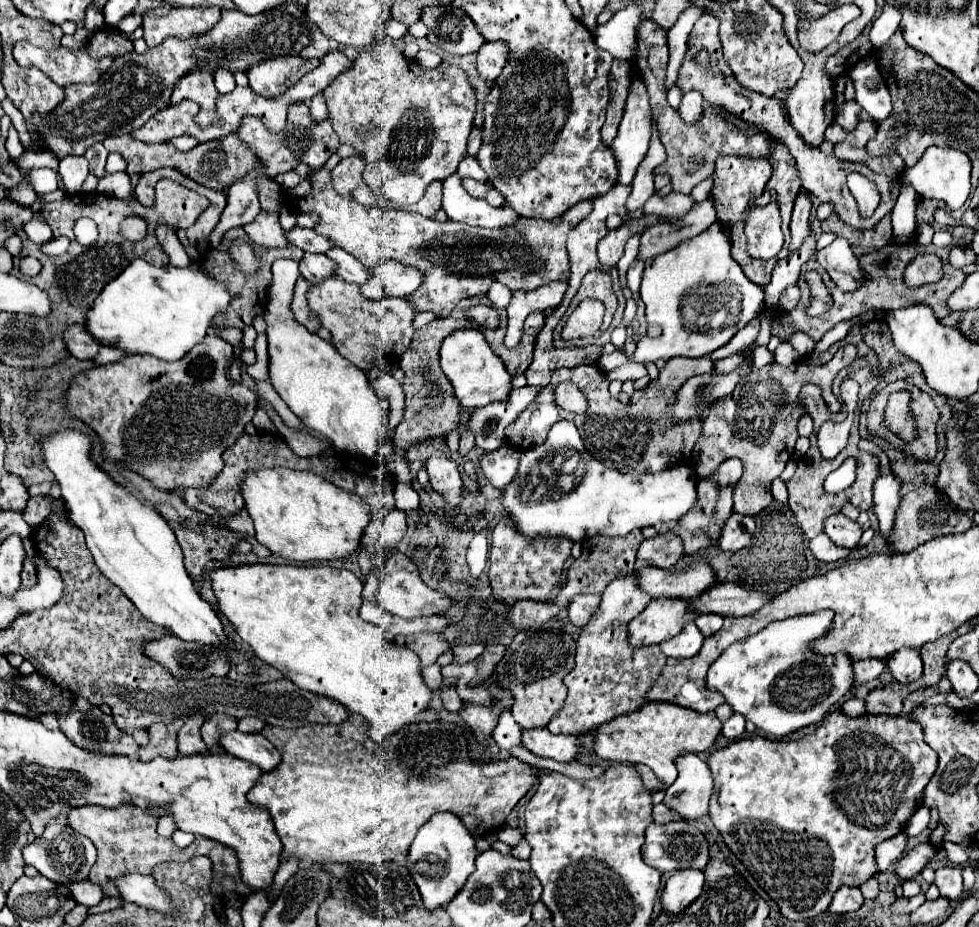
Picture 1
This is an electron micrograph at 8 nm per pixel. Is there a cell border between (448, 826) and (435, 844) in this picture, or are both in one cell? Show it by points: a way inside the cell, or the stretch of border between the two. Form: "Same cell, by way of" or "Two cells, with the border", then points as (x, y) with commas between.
Same cell, by way of (442, 835)

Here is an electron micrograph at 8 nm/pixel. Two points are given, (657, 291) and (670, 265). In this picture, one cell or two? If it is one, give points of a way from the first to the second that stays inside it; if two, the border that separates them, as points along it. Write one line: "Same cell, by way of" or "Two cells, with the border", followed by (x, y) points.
Same cell, by way of (659, 278)

